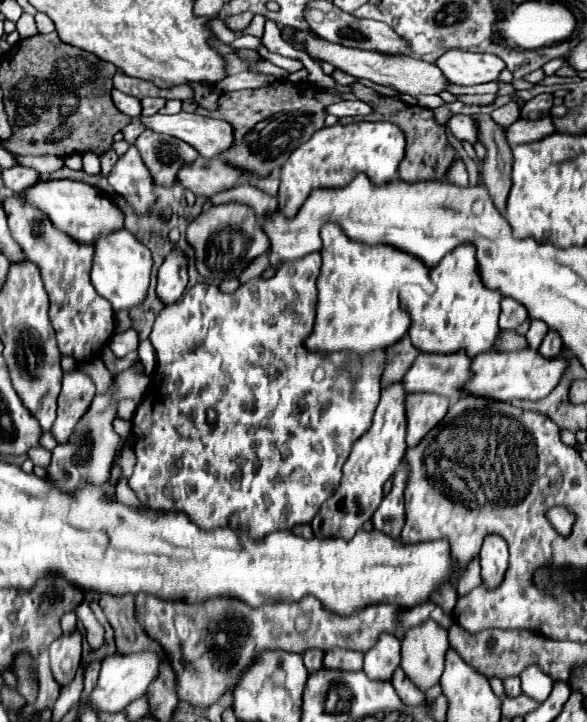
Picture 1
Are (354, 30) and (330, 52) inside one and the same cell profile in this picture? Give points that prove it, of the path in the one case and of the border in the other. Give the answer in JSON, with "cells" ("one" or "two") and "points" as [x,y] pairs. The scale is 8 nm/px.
{"cells":"two","points":[[313,31],[318,37],[322,37],[322,39],[326,39],[330,43],[337,43],[344,45],[344,47],[362,51],[373,51]]}

